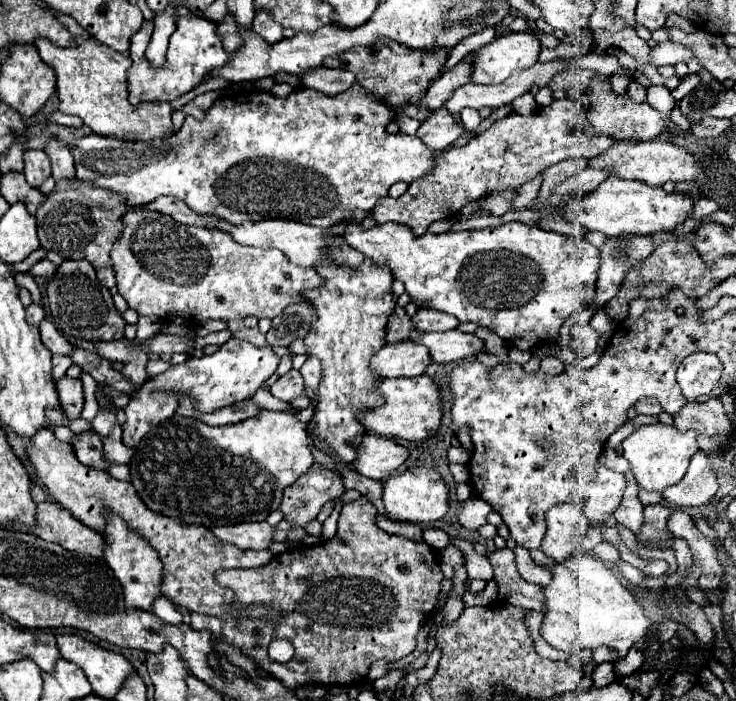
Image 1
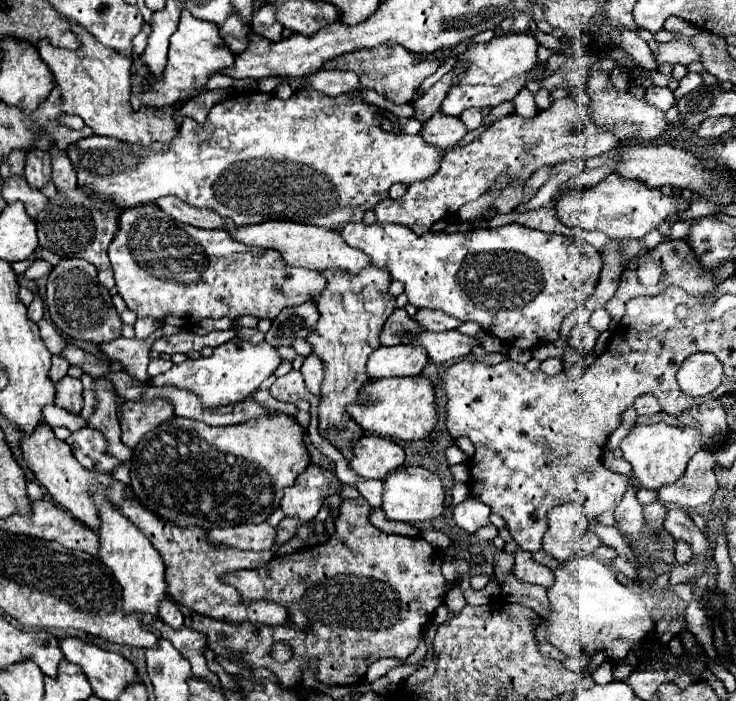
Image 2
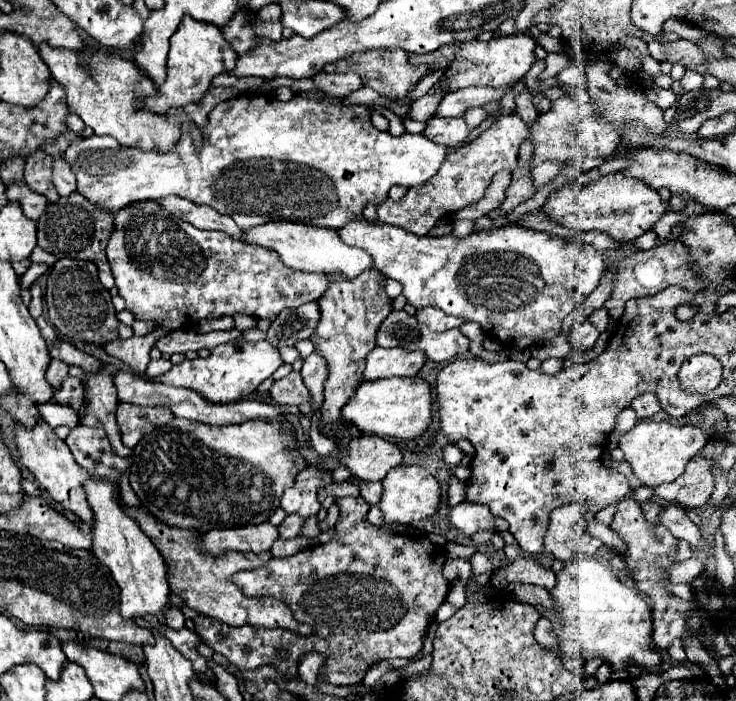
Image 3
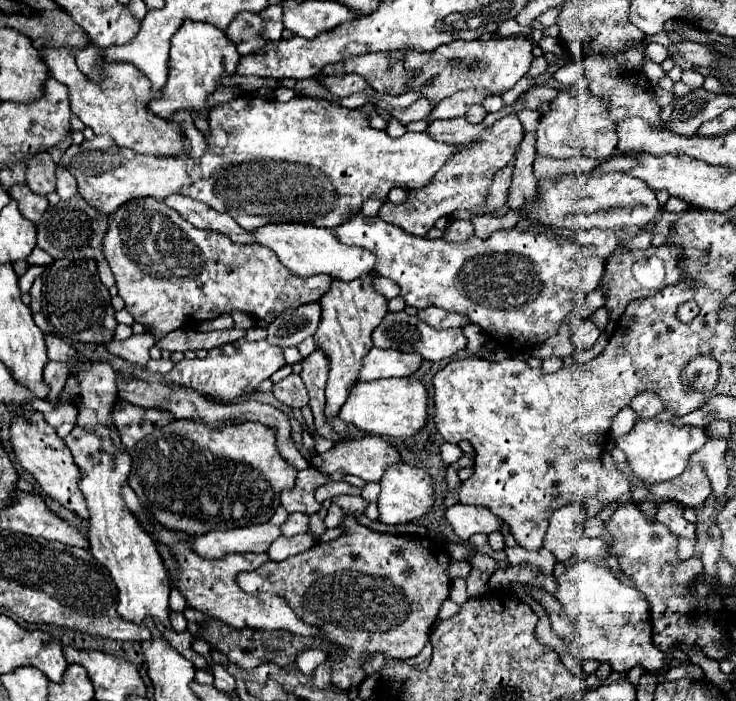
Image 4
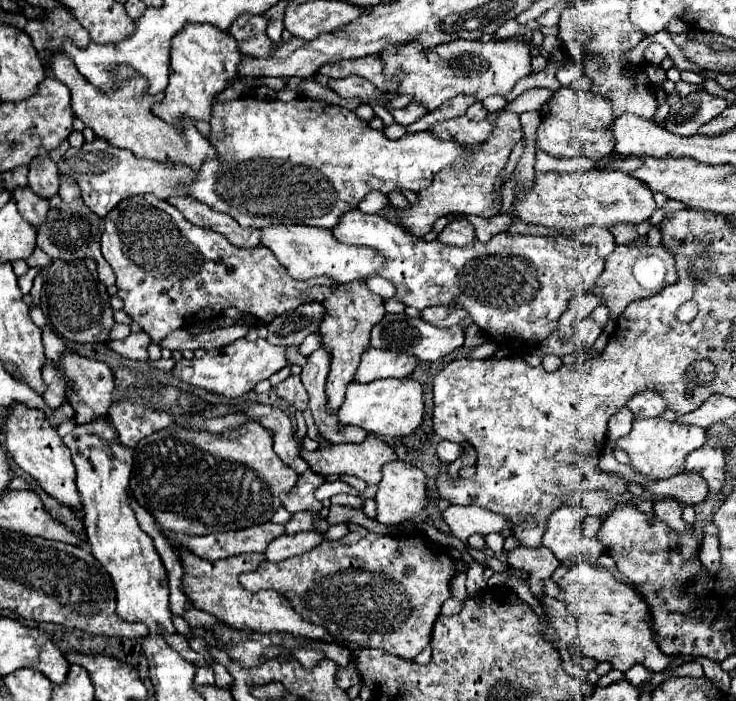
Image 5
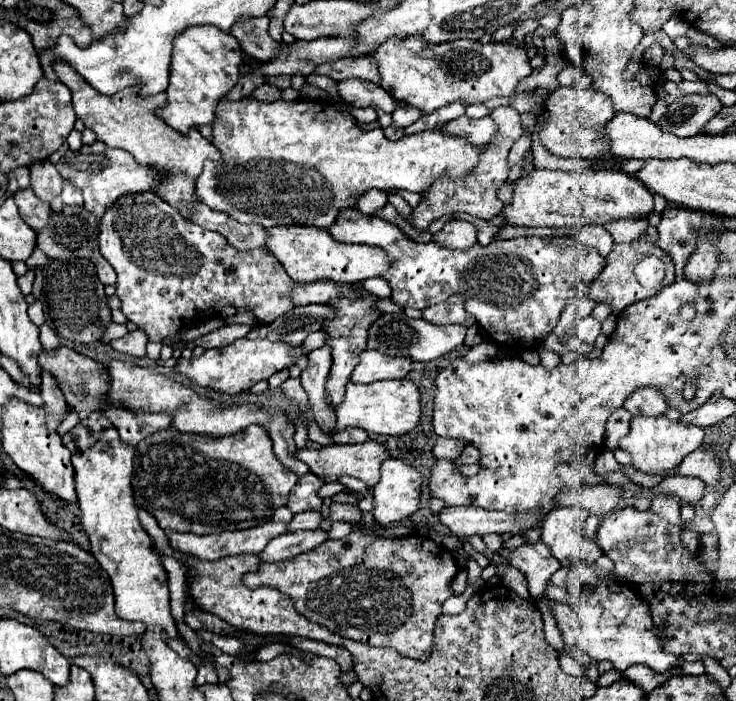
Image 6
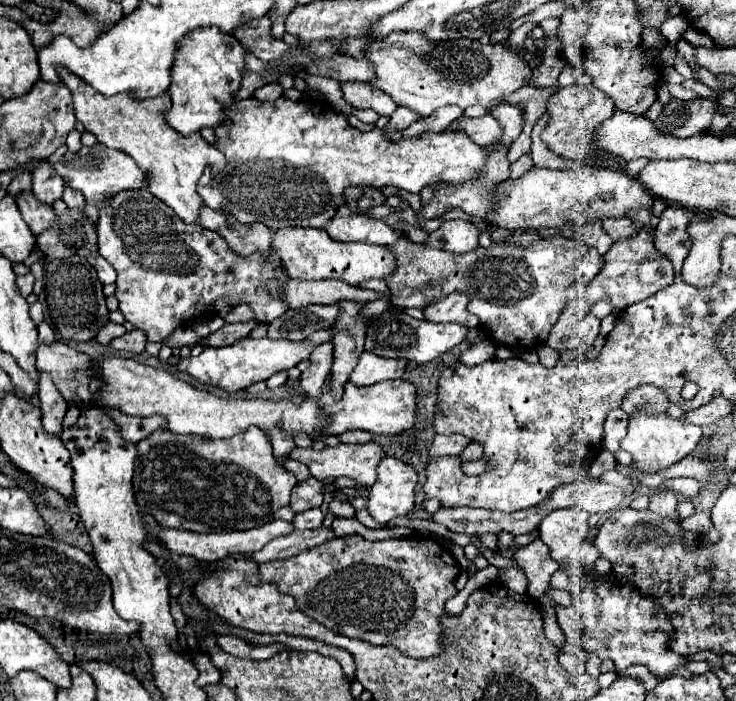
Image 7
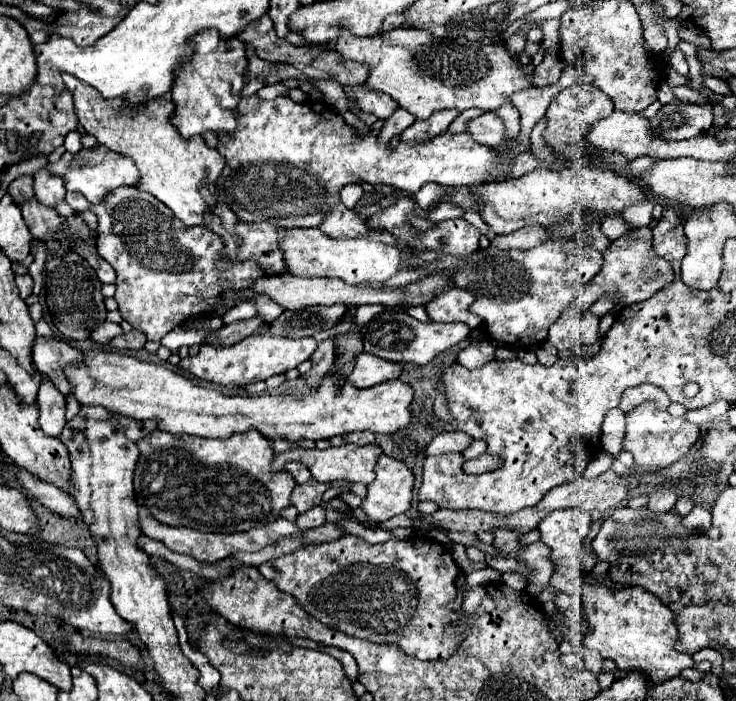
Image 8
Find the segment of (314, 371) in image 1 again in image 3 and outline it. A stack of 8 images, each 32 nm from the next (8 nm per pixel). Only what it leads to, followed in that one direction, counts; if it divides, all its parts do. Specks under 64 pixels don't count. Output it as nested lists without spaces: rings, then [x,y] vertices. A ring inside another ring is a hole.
[[[312,352],[308,358],[304,358],[304,366],[302,366],[302,378],[306,388],[312,394],[312,402],[316,404],[316,408],[324,402],[324,380],[326,380],[326,362],[322,358],[318,358],[316,352]]]

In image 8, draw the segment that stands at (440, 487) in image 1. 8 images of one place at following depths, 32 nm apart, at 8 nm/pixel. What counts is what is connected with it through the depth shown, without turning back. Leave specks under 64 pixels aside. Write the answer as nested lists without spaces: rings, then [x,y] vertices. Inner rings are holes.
[[[382,454],[376,464],[376,480],[368,486],[362,510],[374,522],[386,522],[392,516],[404,514],[412,504],[414,482],[416,476],[408,466]]]

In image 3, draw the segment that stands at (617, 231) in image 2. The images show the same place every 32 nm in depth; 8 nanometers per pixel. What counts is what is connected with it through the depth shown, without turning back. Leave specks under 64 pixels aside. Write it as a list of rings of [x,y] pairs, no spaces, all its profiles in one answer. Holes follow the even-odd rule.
[[[614,172],[606,174],[606,178],[600,178],[600,182],[592,182],[592,186],[576,186],[572,180],[568,180],[550,194],[542,210],[554,222],[574,228],[576,232],[602,230],[616,240],[634,240],[652,230],[654,224],[670,212],[670,202],[662,200],[660,194],[648,188],[644,182],[628,178],[622,172]]]

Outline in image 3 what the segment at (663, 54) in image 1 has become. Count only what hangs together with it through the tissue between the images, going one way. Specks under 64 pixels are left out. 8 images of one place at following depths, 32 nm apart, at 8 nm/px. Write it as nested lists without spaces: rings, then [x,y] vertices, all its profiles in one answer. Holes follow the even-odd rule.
[[[676,40],[676,42],[666,42],[662,44],[664,50],[664,60],[676,64],[682,62],[684,66],[692,66],[692,64],[706,64],[704,52],[688,40]]]

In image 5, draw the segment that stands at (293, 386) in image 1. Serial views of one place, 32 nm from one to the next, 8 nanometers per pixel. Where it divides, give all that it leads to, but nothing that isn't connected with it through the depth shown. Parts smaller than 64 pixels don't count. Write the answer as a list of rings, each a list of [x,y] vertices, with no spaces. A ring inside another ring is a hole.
[[[288,376],[278,386],[274,386],[274,390],[276,390],[278,398],[292,404],[296,410],[308,408],[308,392],[306,392],[304,384],[300,382],[300,376]]]

